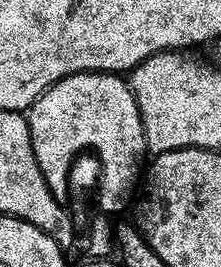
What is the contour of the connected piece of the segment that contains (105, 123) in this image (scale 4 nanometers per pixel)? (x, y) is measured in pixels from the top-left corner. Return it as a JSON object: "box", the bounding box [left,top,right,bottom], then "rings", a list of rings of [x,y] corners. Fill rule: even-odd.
{"box":[26,71,148,212],"rings":[[[91,71],[62,78],[34,102],[26,119],[34,159],[56,197],[68,193],[68,172],[83,146],[95,146],[101,164],[101,177],[95,190],[100,208],[105,212],[121,212],[126,206],[128,209],[148,149],[140,110],[124,77],[113,72]]]}

